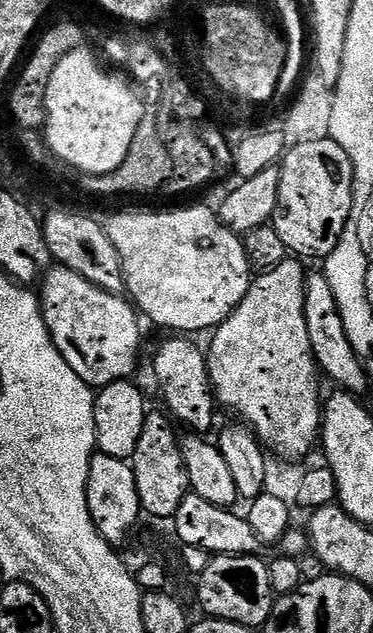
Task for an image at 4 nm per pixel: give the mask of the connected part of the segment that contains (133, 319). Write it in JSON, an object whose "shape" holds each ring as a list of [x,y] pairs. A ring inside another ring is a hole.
{"shape":[[[63,266],[49,268],[38,288],[40,307],[54,346],[70,362],[74,374],[96,390],[129,379],[140,356],[141,317],[124,298],[94,286],[82,274]]]}

